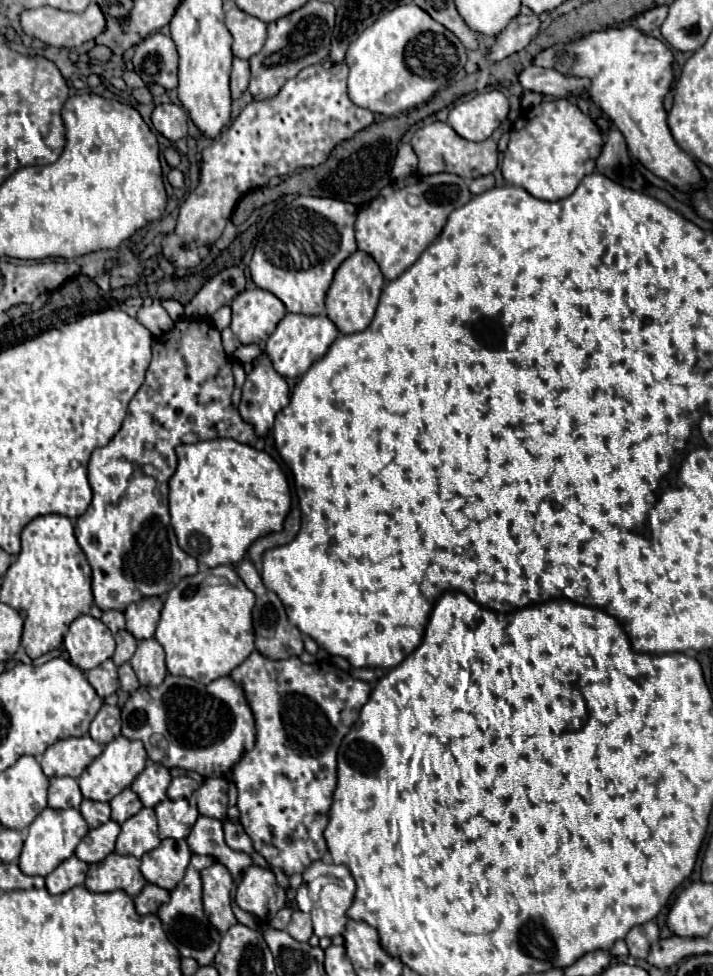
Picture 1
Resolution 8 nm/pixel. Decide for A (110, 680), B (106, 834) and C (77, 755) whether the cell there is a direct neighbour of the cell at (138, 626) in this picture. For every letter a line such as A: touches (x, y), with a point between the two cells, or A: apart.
A: apart
B: apart
C: apart

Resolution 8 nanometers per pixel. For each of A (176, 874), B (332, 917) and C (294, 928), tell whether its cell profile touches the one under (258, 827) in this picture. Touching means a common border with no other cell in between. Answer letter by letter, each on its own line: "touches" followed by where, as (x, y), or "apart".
A: apart
B: touches (310, 864)
C: apart

